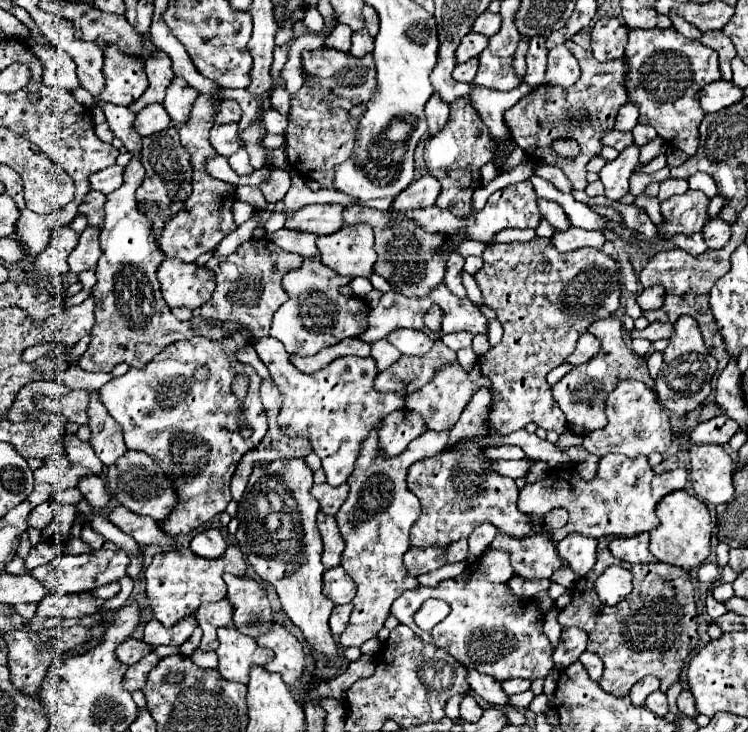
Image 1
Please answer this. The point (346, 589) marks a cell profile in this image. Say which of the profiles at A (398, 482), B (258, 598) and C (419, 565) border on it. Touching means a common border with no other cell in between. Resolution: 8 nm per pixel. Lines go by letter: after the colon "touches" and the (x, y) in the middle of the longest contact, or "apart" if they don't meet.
A: touches (350, 579)
B: apart
C: apart

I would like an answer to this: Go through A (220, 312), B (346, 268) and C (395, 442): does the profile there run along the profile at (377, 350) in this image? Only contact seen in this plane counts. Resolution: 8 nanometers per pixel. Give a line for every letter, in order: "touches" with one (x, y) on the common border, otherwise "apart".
A: apart
B: apart
C: apart

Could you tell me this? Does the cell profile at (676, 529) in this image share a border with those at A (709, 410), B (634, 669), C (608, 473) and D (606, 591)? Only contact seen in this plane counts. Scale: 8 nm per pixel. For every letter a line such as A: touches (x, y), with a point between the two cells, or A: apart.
A: apart
B: touches (673, 565)
C: touches (657, 504)
D: apart

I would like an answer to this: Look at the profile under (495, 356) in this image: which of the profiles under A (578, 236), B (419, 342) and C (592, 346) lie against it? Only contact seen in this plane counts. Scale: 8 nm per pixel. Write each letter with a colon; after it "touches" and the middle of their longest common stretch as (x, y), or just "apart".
A: touches (575, 249)
B: apart
C: touches (575, 345)

